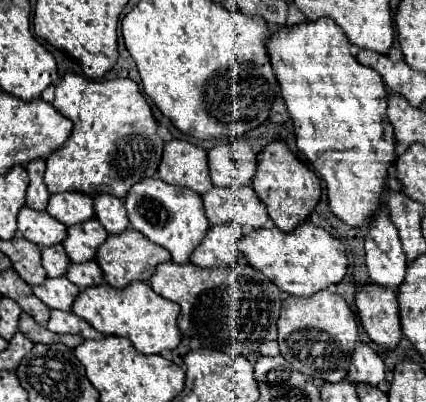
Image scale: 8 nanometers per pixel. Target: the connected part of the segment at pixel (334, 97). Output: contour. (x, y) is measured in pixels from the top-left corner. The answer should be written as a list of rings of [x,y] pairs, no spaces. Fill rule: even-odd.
[[[318,19],[310,23],[300,23],[294,27],[280,27],[268,41],[268,51],[272,59],[274,73],[280,83],[280,93],[286,103],[286,109],[294,123],[296,145],[304,153],[304,157],[312,163],[312,167],[326,181],[328,205],[330,211],[348,227],[364,227],[368,225],[380,203],[382,193],[386,189],[388,173],[396,161],[396,139],[388,137],[384,131],[386,119],[386,97],[388,91],[376,75],[376,71],[362,67],[350,55],[350,41],[346,35],[332,23],[332,19]]]

